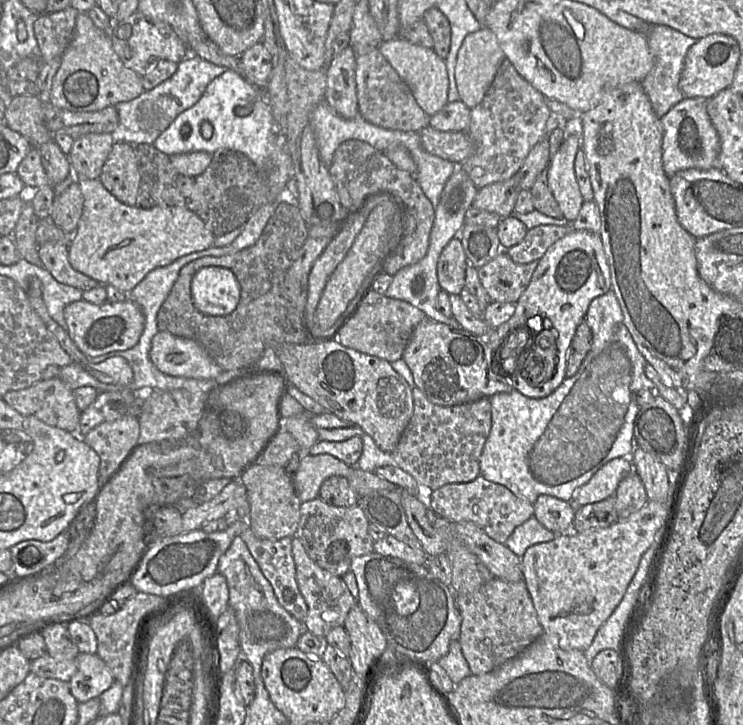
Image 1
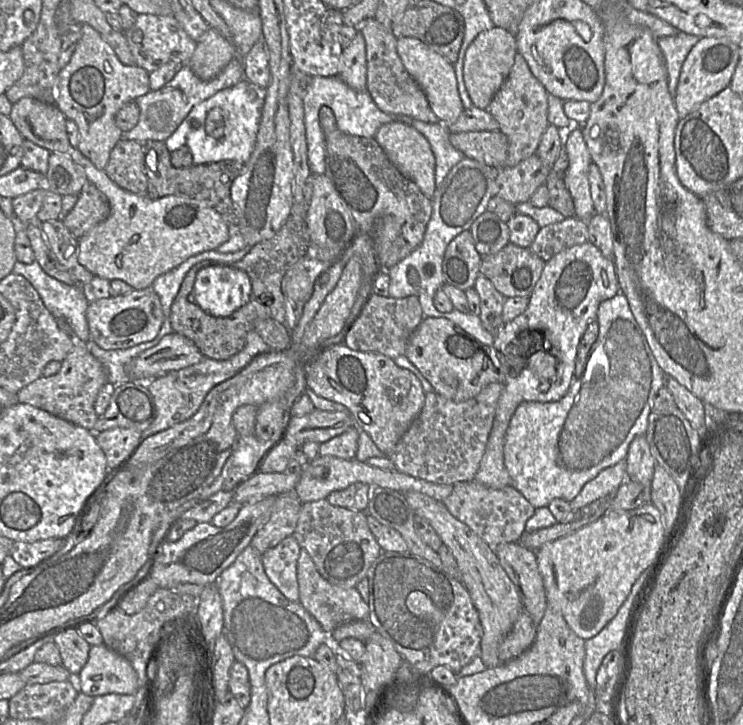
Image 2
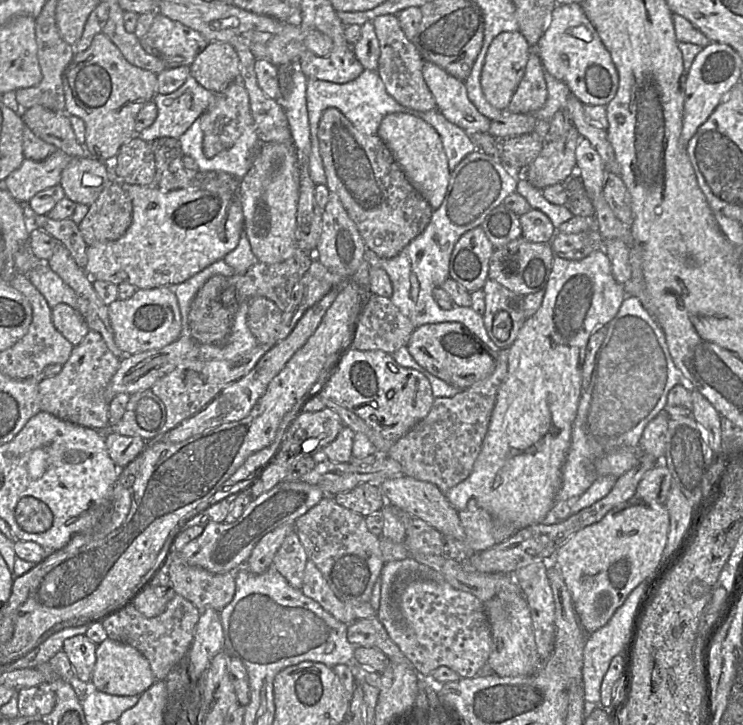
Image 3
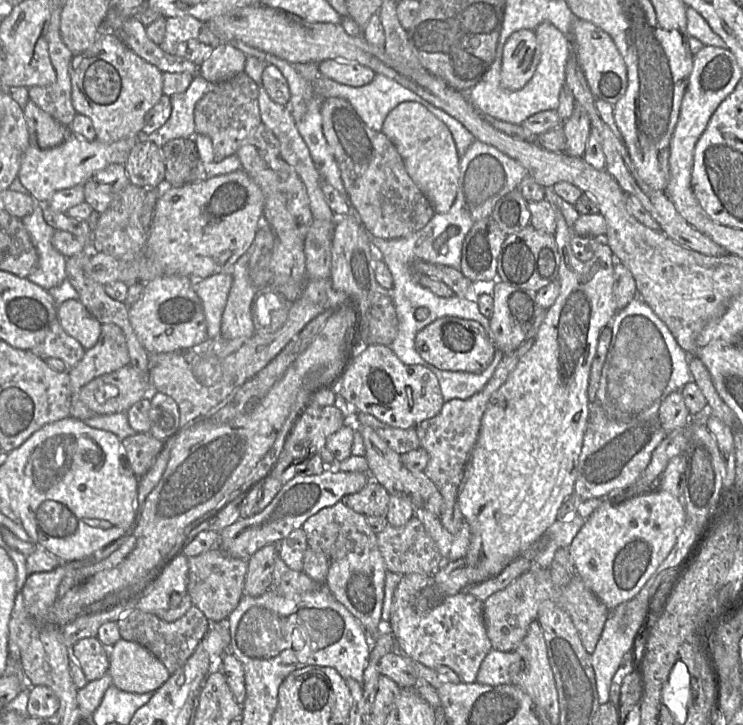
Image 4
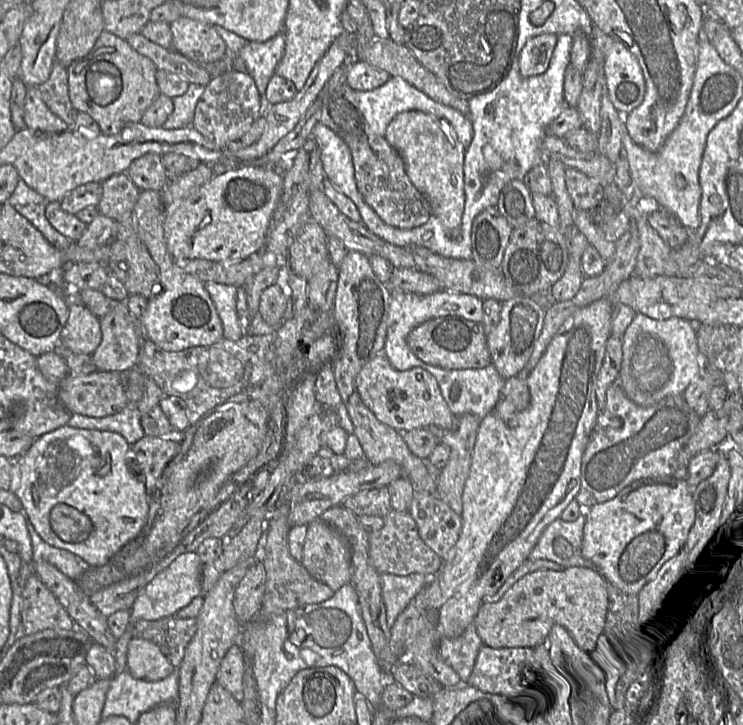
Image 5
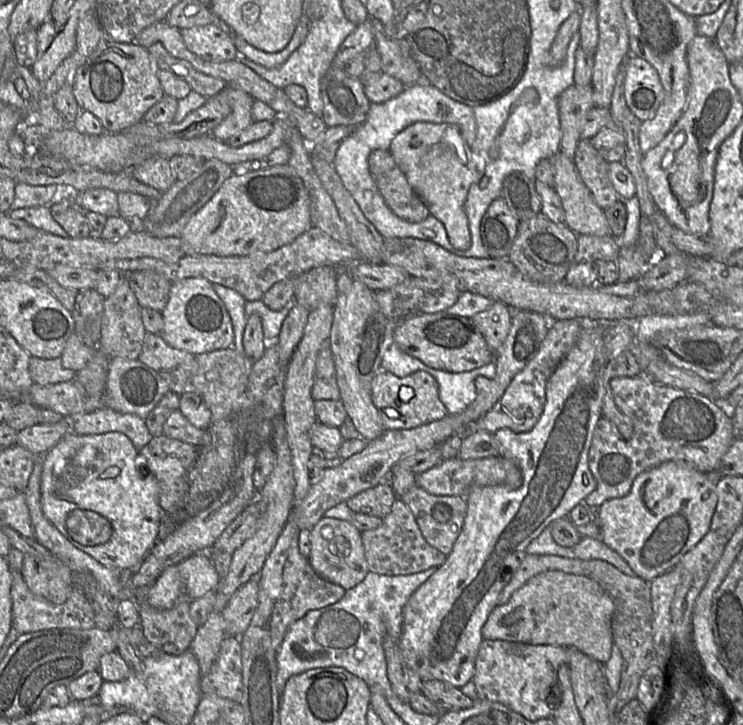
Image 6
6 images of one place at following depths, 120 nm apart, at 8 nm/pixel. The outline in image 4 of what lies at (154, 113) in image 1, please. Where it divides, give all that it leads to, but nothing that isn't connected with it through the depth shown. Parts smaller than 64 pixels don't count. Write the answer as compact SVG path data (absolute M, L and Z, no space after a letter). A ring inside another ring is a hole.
M196 75L183 93L170 96L171 114L165 124L154 135L145 135L145 139L153 139L159 146L176 138L193 138L196 134L194 109L197 102L214 84Z

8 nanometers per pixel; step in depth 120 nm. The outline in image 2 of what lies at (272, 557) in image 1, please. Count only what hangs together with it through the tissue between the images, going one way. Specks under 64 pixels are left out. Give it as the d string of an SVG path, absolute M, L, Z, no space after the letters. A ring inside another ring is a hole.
M291 535L261 555L267 577L292 602L299 602L297 562L300 549L297 540Z

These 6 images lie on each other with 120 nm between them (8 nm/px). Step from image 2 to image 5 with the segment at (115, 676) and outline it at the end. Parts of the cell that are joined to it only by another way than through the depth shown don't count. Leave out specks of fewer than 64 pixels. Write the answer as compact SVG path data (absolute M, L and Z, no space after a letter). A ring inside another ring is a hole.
M133 637L127 649L127 670L134 678L159 681L168 677L175 667L155 643Z

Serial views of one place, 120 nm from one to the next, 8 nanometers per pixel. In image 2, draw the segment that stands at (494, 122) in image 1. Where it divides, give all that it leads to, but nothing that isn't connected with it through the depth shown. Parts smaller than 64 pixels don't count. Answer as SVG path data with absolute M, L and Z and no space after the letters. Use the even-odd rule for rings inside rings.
M517 53L505 82L485 109L499 123L499 131L508 138L508 156L503 168L513 167L535 154L548 126L547 108L548 92L533 75L523 56Z

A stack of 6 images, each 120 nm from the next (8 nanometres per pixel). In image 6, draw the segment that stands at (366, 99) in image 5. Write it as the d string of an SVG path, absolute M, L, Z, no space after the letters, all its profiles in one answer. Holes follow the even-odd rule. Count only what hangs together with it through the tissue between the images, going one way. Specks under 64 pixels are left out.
M425 80L405 86L399 95L383 103L371 103L365 119L372 128L380 130L381 127L384 132L388 132L391 126L393 131L398 129L396 135L415 122L431 122L456 126L469 147L476 138L477 126L472 107L451 99Z

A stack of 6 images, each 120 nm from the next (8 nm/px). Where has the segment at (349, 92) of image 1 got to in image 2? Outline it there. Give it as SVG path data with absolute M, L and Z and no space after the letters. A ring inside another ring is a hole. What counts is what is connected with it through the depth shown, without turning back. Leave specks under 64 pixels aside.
M359 32L340 56L338 77L354 90L366 90L366 45Z

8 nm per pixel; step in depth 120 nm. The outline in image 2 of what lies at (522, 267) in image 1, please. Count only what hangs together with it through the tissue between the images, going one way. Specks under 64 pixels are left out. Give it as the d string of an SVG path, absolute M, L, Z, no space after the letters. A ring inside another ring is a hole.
M508 243L499 252L486 256L480 265L480 274L489 279L494 287L506 298L524 297L531 294L539 280L545 261L530 251Z

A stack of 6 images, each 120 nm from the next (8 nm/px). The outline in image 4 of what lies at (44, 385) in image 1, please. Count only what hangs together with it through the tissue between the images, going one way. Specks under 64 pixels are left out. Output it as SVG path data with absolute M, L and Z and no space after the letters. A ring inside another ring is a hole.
M103 324L97 343L85 351L82 359L74 367L67 370L70 379L70 417L84 421L94 416L101 416L88 409L80 400L81 388L93 379L115 372L129 364L129 352L122 329L115 324Z

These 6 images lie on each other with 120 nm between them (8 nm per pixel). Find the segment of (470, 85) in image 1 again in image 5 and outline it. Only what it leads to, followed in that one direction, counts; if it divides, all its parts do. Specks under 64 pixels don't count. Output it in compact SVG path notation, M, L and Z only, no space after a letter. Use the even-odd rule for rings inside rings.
M545 33L527 40L518 57L519 71L523 77L544 73L550 63L558 35Z

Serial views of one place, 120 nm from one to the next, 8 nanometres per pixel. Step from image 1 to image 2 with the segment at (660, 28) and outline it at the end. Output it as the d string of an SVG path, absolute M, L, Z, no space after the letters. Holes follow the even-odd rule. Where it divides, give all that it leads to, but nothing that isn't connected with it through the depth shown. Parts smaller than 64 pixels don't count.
M679 32L675 36L657 38L657 45L664 58L667 70L668 89L674 98L683 63L699 39L697 36L684 32Z

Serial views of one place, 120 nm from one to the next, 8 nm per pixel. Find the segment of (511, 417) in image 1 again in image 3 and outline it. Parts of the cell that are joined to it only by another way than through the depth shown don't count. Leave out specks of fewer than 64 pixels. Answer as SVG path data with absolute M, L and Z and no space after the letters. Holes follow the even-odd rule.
M626 295L617 314L606 328L606 337L598 352L591 381L582 391L579 400L570 446L562 466L562 485L555 497L556 501L572 500L571 513L592 505L610 492L618 477L598 477L597 461L611 451L623 447L638 447L645 427L664 410L670 390L679 384L683 377L673 362L662 328L635 295Z

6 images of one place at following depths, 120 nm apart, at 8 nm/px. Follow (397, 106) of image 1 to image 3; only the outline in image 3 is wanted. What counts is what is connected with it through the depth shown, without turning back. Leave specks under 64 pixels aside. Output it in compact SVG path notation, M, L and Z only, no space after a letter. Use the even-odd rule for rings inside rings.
M384 14L372 21L380 47L377 73L382 79L387 93L399 104L417 111L437 109L435 98L423 78L424 59L413 43L402 31L397 15Z

